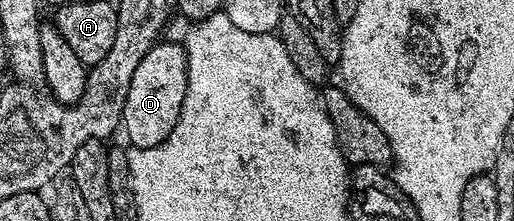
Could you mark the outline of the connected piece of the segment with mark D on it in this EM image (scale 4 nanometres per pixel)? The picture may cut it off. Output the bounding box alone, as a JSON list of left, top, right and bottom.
[122,42,188,148]

